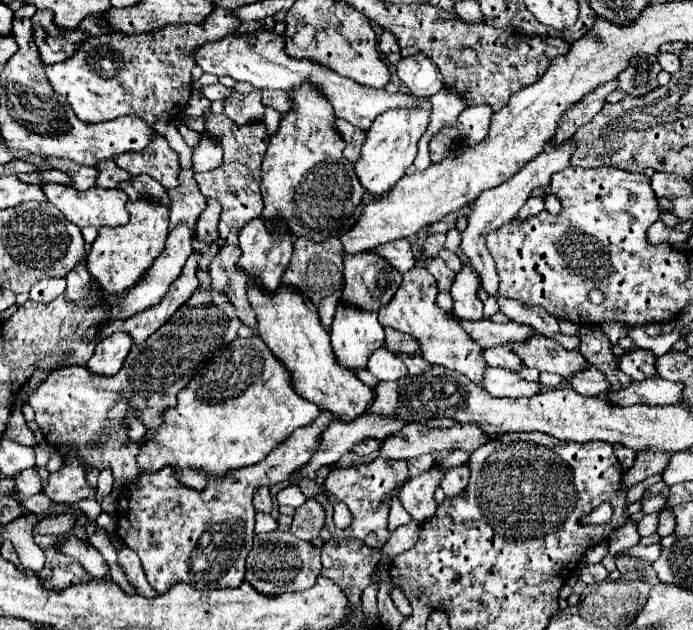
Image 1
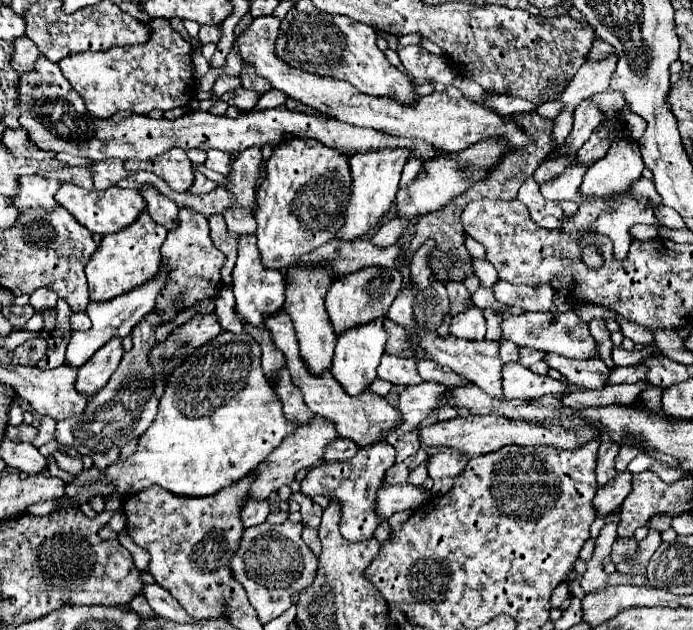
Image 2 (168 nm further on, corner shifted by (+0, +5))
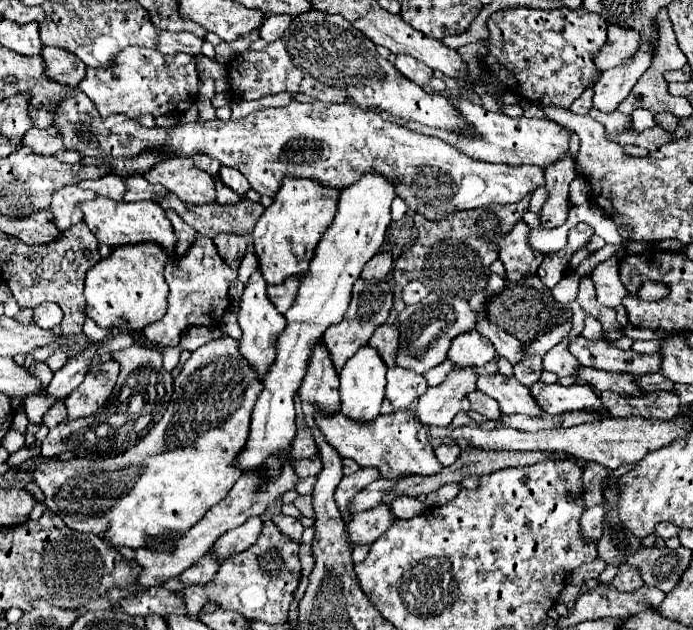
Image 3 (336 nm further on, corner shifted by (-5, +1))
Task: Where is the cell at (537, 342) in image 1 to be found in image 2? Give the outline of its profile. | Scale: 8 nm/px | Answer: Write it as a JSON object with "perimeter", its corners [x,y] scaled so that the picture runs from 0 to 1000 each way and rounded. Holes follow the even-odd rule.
{"perimeter":[[[792,560],[786,567],[786,576],[804,586],[824,611],[835,611],[841,617],[870,617],[879,602],[879,583],[864,567],[859,567],[856,573],[833,573]]]}

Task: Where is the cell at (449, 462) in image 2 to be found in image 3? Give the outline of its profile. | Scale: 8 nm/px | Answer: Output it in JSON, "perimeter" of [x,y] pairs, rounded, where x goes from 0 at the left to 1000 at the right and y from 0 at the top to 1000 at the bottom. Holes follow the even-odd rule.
{"perimeter":[[[646,700],[646,703],[632,706],[632,710],[626,713],[626,719],[629,719],[629,729],[632,729],[641,741],[646,741],[646,738],[652,738],[652,735],[661,729],[664,710],[661,710],[655,700]]]}

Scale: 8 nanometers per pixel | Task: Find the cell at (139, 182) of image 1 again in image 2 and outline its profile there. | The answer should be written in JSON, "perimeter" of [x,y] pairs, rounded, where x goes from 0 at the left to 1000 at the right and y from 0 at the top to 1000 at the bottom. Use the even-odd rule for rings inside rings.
{"perimeter":[[[203,300],[203,310],[209,313],[215,341],[224,354],[235,357],[241,367],[258,357],[258,329],[247,316],[229,310],[224,300]]]}

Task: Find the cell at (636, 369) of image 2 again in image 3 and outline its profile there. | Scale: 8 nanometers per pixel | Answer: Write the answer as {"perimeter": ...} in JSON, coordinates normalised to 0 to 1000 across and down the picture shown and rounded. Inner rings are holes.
{"perimeter":[[[932,592],[932,598],[915,598],[915,605],[921,605],[921,614],[926,621],[949,621],[949,617],[970,621],[970,611],[973,611],[967,602],[961,602],[952,592]]]}

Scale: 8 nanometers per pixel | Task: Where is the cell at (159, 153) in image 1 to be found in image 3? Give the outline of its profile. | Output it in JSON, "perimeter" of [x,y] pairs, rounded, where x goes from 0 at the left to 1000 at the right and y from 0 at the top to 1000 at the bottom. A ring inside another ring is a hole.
{"perimeter":[[[248,252],[248,306],[274,325],[312,316],[309,284],[297,271],[283,268],[277,252]]]}

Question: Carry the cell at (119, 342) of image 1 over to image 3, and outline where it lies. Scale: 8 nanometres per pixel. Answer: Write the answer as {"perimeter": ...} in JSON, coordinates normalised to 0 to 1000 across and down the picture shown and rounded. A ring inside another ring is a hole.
{"perimeter":[[[165,570],[144,576],[139,589],[127,589],[124,602],[113,611],[113,617],[107,617],[101,630],[95,630],[98,665],[127,662],[139,656],[159,630],[170,592],[173,579]]]}

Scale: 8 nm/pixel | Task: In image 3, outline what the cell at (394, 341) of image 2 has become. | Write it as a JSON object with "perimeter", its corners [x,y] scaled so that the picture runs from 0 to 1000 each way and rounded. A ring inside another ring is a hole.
{"perimeter":[[[548,516],[534,535],[531,548],[543,551],[551,573],[560,583],[569,583],[569,567],[574,563],[574,519],[571,516]]]}

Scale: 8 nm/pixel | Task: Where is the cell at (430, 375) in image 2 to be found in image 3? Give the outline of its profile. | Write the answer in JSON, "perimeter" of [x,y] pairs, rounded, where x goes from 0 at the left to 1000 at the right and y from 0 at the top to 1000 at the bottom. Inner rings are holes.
{"perimeter":[[[684,621],[684,624],[678,624],[675,633],[681,637],[678,652],[687,652],[687,656],[704,662],[704,665],[719,665],[722,649],[719,649],[719,640],[710,630],[701,630],[696,621]]]}

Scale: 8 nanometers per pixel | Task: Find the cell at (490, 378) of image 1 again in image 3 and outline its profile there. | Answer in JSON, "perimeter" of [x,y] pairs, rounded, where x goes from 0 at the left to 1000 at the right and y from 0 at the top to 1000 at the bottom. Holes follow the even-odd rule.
{"perimeter":[[[773,605],[765,614],[765,624],[773,630],[771,637],[797,659],[808,659],[814,652],[834,652],[834,649],[857,649],[866,656],[874,656],[874,646],[869,643],[866,630],[854,621],[846,608],[828,608],[823,614],[814,614],[808,608],[782,608]]]}

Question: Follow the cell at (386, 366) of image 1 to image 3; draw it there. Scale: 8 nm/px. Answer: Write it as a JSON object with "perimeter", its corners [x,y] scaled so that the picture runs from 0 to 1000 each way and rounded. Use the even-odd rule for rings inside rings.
{"perimeter":[[[563,583],[557,592],[557,602],[560,602],[557,630],[566,637],[569,649],[586,649],[618,617],[615,602],[597,592],[595,586]]]}

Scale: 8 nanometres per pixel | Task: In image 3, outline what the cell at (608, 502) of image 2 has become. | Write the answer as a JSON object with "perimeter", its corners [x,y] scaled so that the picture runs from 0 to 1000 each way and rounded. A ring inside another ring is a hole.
{"perimeter":[[[872,798],[851,805],[851,808],[840,817],[840,849],[843,849],[846,856],[863,859],[863,852],[869,852],[872,824],[874,824],[874,802],[872,802]]]}

